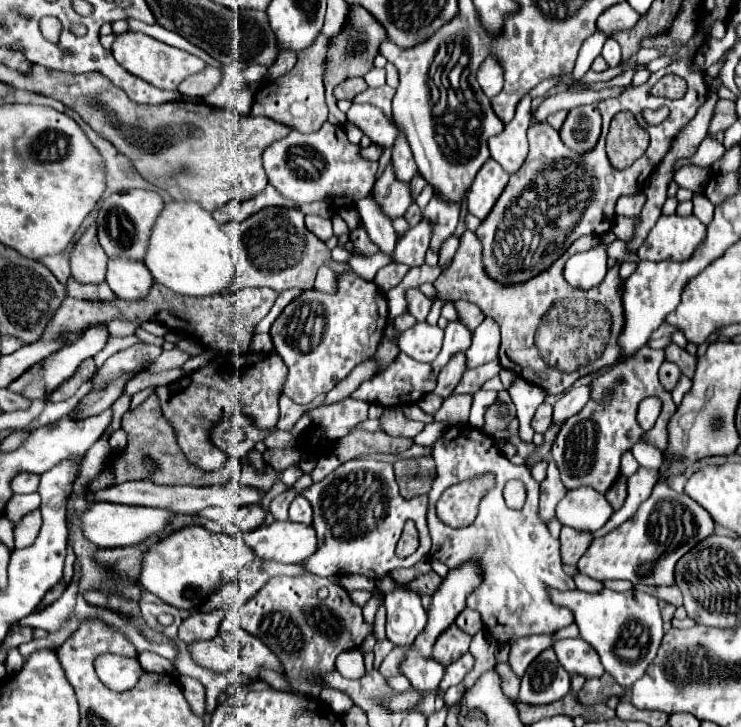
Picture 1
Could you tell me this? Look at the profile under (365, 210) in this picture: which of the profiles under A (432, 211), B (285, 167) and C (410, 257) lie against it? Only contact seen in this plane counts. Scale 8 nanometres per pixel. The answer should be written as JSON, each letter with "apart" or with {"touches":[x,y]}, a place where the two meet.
{"A":"apart","B":{"touches":[363,197]},"C":{"touches":[394,248]}}

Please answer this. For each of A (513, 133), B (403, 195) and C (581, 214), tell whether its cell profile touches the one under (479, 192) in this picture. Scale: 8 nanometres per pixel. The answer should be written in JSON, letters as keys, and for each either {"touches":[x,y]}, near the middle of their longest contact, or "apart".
{"A":{"touches":[500,165]},"B":"apart","C":{"touches":[497,199]}}

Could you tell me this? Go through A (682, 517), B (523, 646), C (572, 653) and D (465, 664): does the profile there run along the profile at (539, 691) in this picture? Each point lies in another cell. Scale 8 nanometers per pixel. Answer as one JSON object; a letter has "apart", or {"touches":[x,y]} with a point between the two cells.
{"A":"apart","B":{"touches":[534,658]},"C":{"touches":[559,662]},"D":"apart"}

